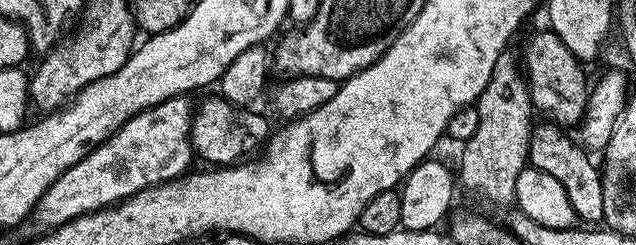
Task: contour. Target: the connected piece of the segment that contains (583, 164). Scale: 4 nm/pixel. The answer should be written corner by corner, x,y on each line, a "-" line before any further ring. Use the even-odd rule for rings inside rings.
540,122
535,125
532,141
528,144
528,164
533,168
551,174
555,181
566,192
566,198
570,200
570,206
574,208
577,221
588,226
596,226
604,219
604,181
599,167
592,165
589,153
583,147
578,148
568,137
563,136
561,129
551,122

